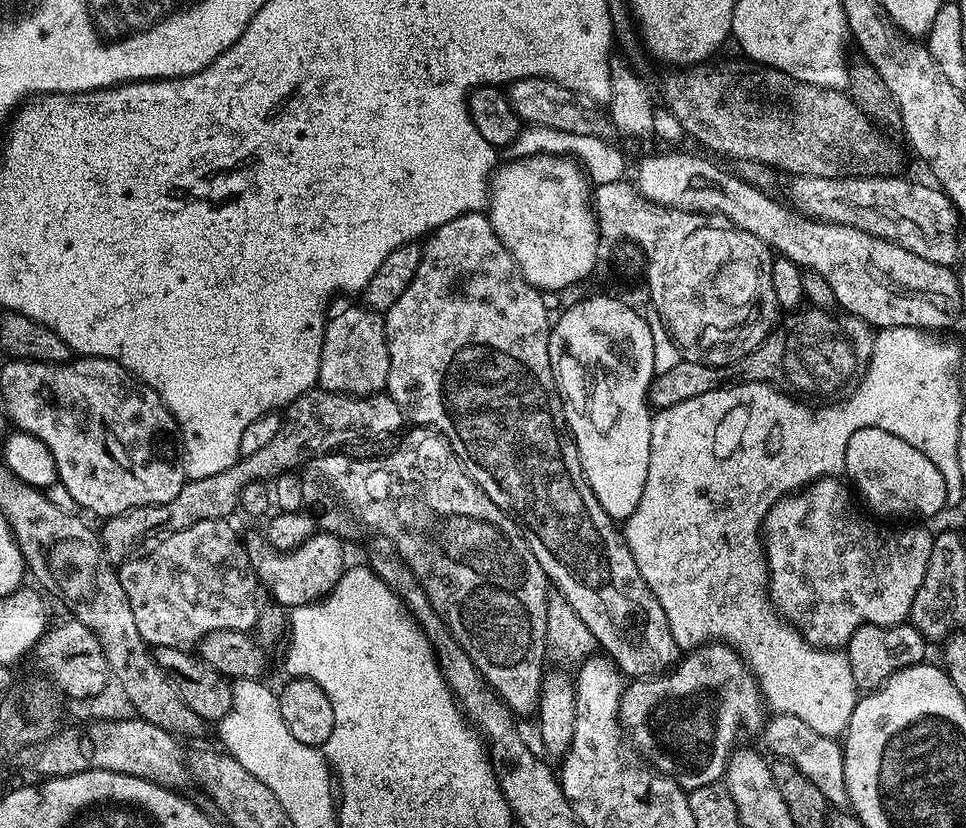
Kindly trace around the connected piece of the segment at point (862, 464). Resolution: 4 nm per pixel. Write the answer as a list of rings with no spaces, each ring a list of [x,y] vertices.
[[[863,428],[850,434],[844,471],[847,479],[852,479],[851,487],[858,496],[860,491],[861,498],[877,512],[877,517],[897,516],[900,522],[928,522],[924,520],[938,515],[948,504],[948,487],[938,466],[922,450],[914,450],[898,434],[890,434],[890,430]]]

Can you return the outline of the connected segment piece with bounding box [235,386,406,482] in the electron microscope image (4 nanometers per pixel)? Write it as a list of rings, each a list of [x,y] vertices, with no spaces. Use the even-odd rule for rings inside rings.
[[[317,386],[302,393],[285,408],[279,430],[269,443],[253,454],[240,457],[235,465],[240,470],[256,470],[252,482],[266,482],[317,456],[335,453],[343,449],[340,448],[343,444],[352,444],[355,440],[376,440],[396,431],[399,433],[405,424],[403,410],[390,395],[351,395]]]

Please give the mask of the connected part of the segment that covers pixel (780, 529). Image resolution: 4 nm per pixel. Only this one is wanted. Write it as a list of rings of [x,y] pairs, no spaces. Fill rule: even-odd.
[[[836,478],[817,480],[785,497],[768,512],[762,529],[768,557],[768,592],[776,611],[795,625],[816,648],[840,650],[863,624],[890,627],[905,623],[912,615],[914,594],[926,578],[933,533],[924,526],[879,528],[875,519],[867,520],[852,505],[853,493]]]

